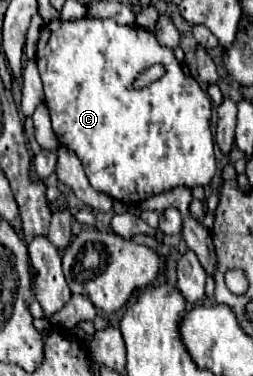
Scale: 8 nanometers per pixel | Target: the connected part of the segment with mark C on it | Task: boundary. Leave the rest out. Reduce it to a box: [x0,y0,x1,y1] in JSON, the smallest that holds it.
[36,16,216,206]

